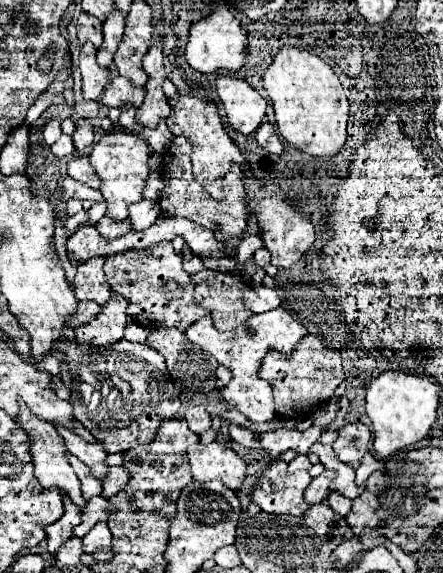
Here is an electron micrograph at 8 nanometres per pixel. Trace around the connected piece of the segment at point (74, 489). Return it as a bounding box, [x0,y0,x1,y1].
[17,404,87,512]

